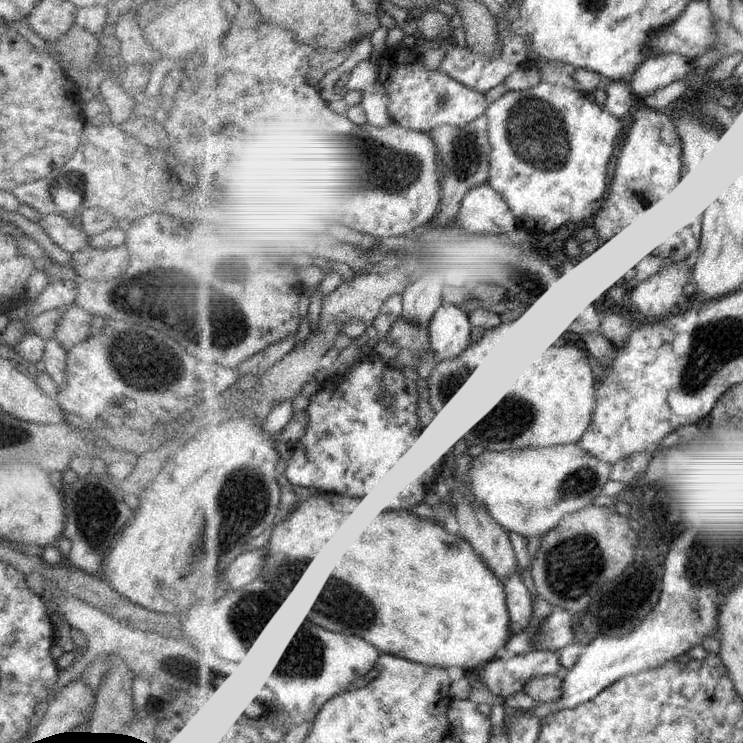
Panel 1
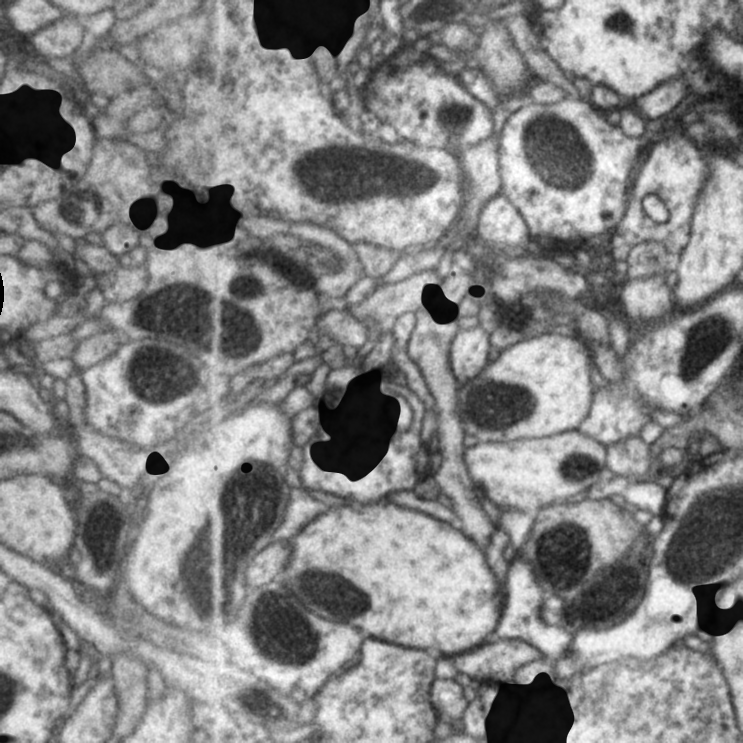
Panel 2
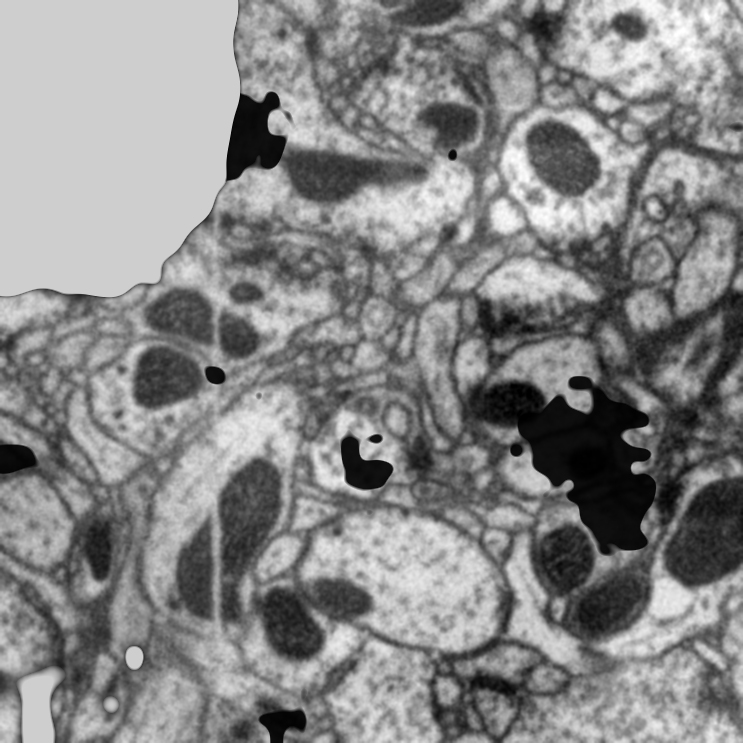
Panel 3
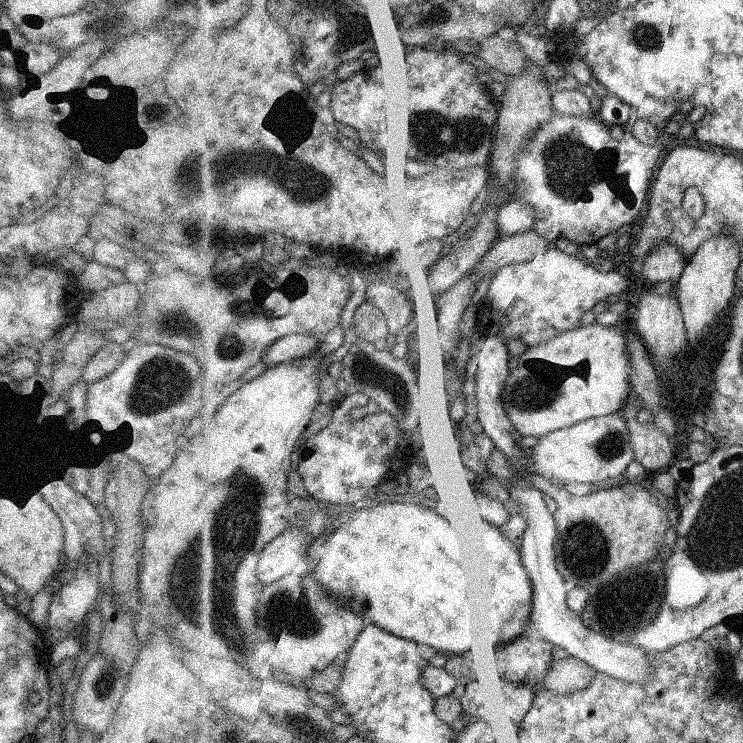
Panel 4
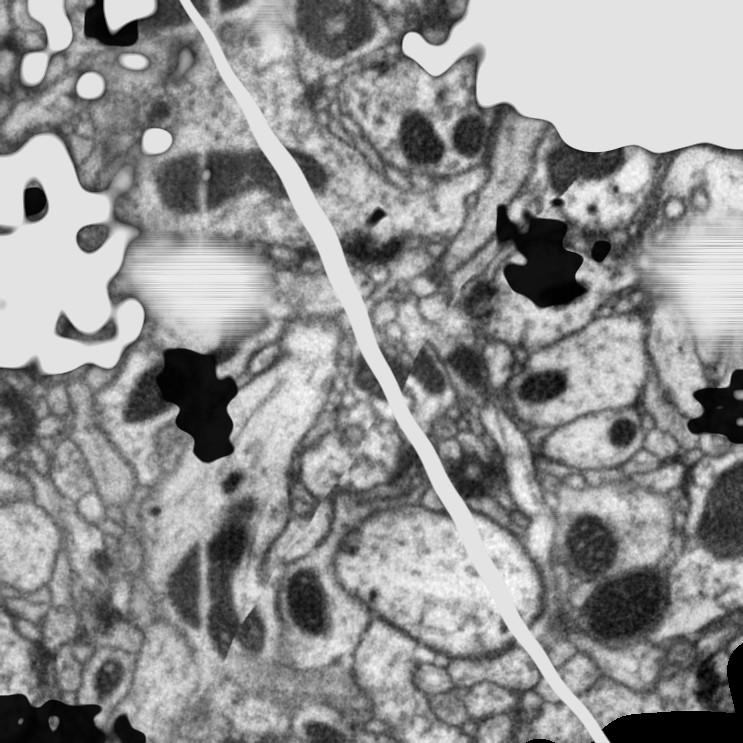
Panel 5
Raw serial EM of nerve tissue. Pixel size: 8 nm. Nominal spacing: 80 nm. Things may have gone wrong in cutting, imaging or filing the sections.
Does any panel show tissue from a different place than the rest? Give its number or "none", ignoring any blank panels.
none

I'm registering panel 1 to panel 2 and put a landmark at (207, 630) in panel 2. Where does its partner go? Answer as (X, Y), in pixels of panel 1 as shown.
(196, 620)

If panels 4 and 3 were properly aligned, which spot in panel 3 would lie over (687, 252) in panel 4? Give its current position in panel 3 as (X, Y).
(677, 260)

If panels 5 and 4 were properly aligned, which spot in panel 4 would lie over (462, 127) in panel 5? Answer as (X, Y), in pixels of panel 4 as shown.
(467, 128)

